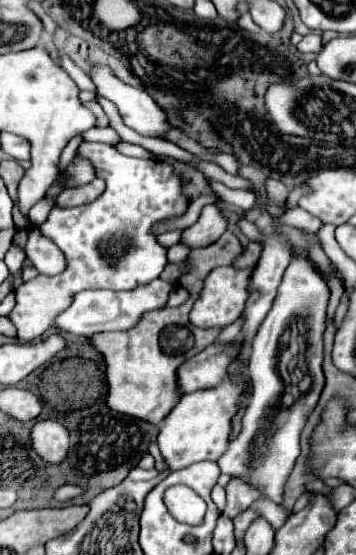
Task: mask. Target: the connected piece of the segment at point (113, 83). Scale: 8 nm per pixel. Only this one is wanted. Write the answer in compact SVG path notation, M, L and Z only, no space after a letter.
M95 64L95 66L89 70L89 78L91 78L91 82L95 84L97 94L103 96L103 98L107 98L107 100L111 100L111 102L117 106L117 110L119 110L123 122L125 122L129 128L133 128L135 132L139 132L139 134L143 134L143 136L149 136L149 138L161 138L161 134L163 134L165 130L169 130L167 118L165 118L165 114L161 112L161 108L153 102L153 98L151 98L145 90L139 90L139 88L129 86L127 82L123 82L109 66L105 66L105 64Z

